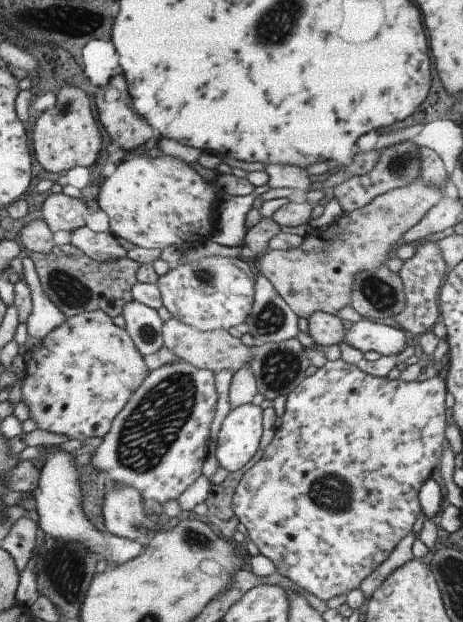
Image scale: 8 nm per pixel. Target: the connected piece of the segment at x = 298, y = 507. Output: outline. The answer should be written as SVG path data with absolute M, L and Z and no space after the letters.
M334 360L334 361L326 361L321 367L318 367L317 370L311 374L310 376L305 376L301 383L299 383L299 387L292 391L287 395L287 399L285 402L285 411L281 417L280 426L276 429L275 435L271 441L271 443L266 447L262 458L250 469L248 469L241 479L238 488L236 489L236 494L233 502L233 509L235 510L236 516L239 517L240 522L245 525L248 531L248 538L257 545L260 553L265 555L273 561L273 563L277 566L278 573L288 577L295 584L297 584L301 589L315 595L321 599L321 601L326 601L327 599L331 599L331 597L335 597L335 595L339 595L340 593L348 593L351 589L355 589L358 587L359 583L363 581L364 577L367 577L371 571L373 571L382 561L387 559L391 550L399 543L400 539L403 539L407 533L411 531L411 525L415 523L415 519L417 519L417 515L420 512L420 505L418 502L417 494L421 489L421 486L431 477L436 477L434 471L438 467L439 456L441 455L441 445L443 445L443 439L445 439L443 435L443 428L445 427L445 407L444 397L446 394L445 382L438 375L434 376L431 379L425 379L424 381L403 381L400 377L394 380L385 378L385 377L375 377L371 374L363 373L356 365L347 364L342 360Z

